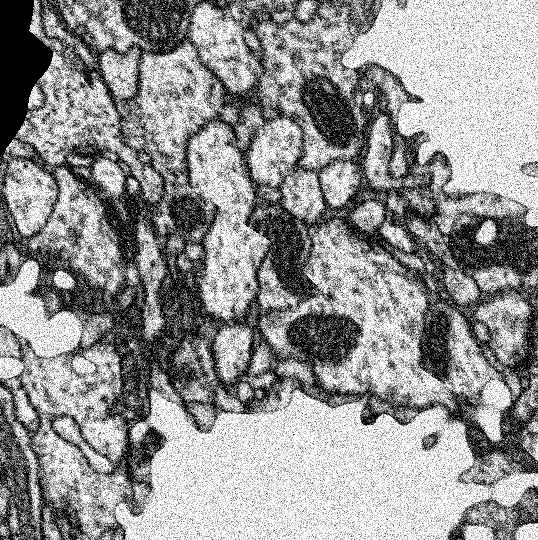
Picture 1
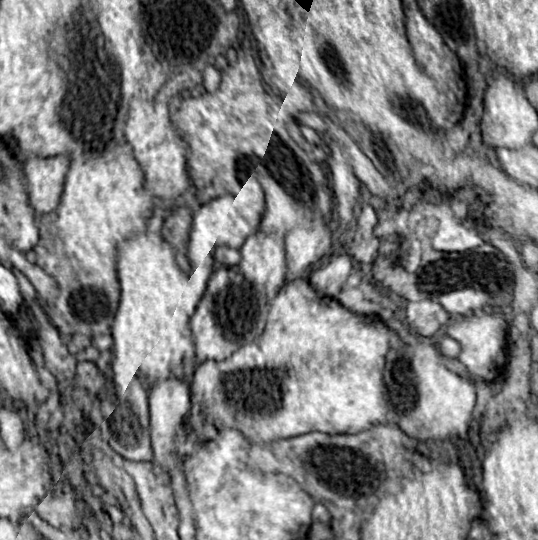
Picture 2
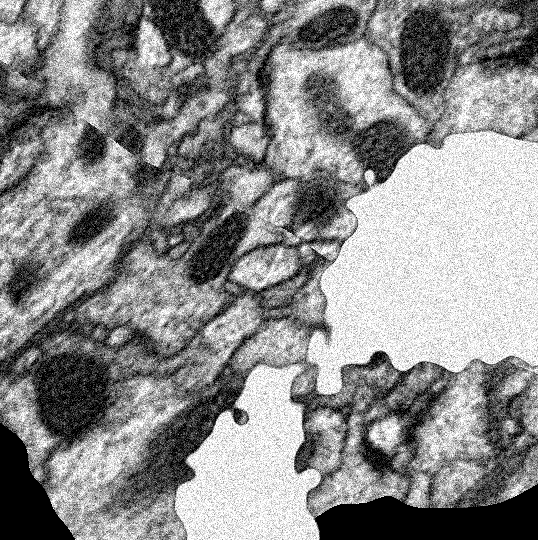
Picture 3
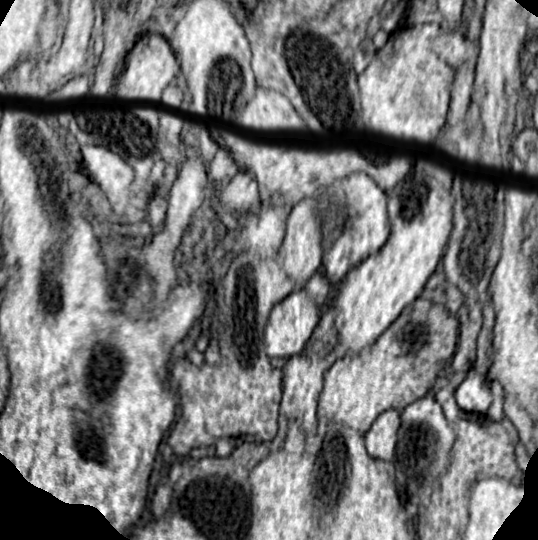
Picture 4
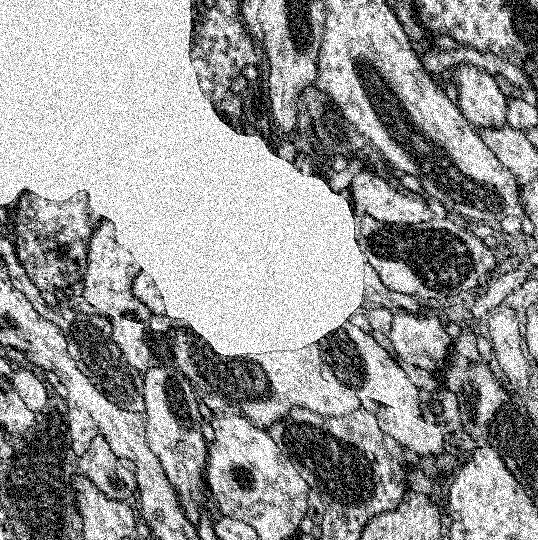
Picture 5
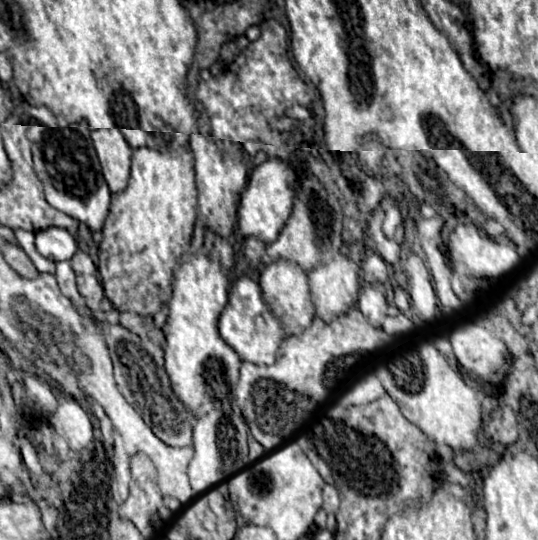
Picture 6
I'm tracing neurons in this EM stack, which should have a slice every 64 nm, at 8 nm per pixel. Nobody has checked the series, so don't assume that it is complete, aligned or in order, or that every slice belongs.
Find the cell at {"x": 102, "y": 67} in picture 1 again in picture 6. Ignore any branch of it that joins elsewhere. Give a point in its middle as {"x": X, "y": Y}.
{"x": 115, "y": 155}

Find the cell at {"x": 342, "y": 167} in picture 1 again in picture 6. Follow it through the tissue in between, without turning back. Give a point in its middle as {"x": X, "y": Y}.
{"x": 331, "y": 291}

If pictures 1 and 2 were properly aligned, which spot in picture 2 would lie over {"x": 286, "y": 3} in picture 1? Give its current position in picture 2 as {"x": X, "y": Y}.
{"x": 197, "y": 77}

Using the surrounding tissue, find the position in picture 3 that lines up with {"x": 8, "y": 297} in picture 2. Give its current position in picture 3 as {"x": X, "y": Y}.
{"x": 396, "y": 422}

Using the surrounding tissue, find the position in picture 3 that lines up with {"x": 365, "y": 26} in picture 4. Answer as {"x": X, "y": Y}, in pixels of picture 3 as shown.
{"x": 488, "y": 34}

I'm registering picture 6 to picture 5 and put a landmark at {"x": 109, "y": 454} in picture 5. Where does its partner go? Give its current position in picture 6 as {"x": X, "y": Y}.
{"x": 152, "y": 495}

